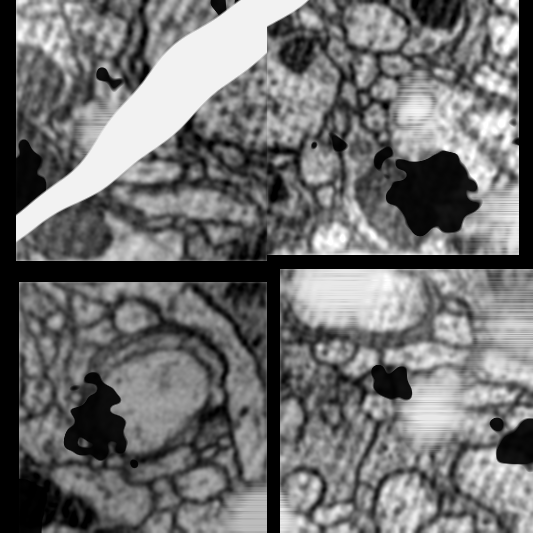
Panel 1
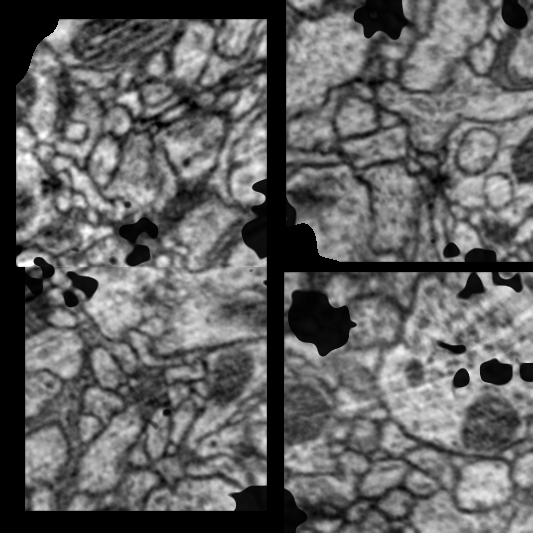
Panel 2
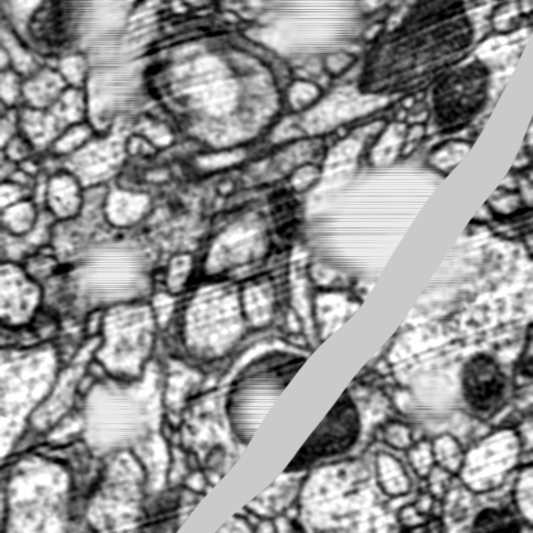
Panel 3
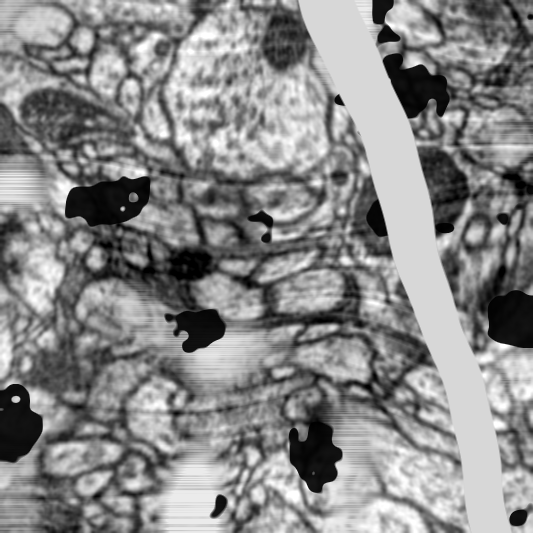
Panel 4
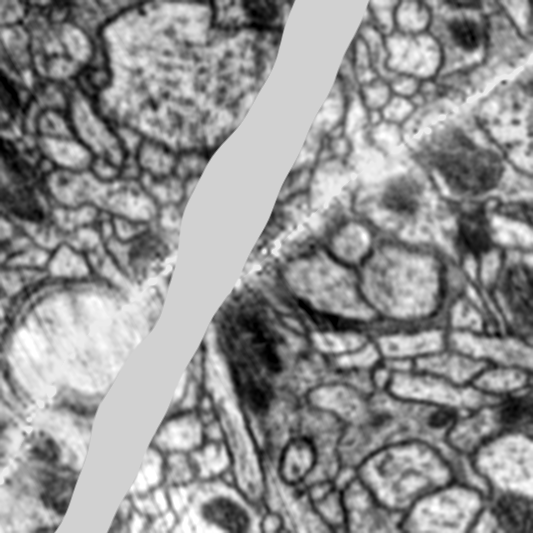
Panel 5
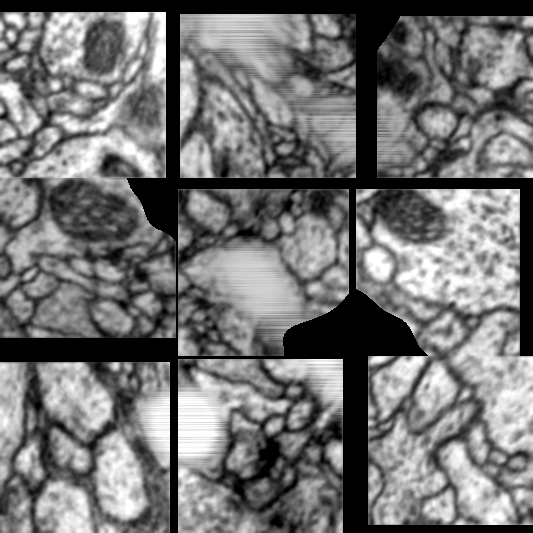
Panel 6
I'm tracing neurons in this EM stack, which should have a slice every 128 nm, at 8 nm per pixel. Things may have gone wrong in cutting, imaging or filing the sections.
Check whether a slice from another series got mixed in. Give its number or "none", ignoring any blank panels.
none

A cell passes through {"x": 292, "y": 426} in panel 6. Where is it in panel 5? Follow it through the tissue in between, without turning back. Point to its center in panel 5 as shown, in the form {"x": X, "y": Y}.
{"x": 157, "y": 502}

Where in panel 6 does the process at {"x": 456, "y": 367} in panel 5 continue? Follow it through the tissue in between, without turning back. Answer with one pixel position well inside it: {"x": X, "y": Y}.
{"x": 490, "y": 506}

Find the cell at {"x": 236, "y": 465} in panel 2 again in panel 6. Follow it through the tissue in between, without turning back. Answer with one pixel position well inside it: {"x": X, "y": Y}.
{"x": 194, "y": 165}

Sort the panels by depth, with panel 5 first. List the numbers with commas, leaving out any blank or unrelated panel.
5, 1, 3, 4, 2, 6

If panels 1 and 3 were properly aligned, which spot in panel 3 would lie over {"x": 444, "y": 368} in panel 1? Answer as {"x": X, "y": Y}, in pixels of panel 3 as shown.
{"x": 138, "y": 378}

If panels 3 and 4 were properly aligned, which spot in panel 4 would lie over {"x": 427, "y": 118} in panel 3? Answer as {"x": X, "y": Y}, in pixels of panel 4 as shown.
{"x": 81, "y": 137}

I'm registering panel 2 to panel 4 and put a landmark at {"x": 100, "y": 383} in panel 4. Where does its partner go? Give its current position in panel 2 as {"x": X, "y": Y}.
{"x": 235, "y": 105}

